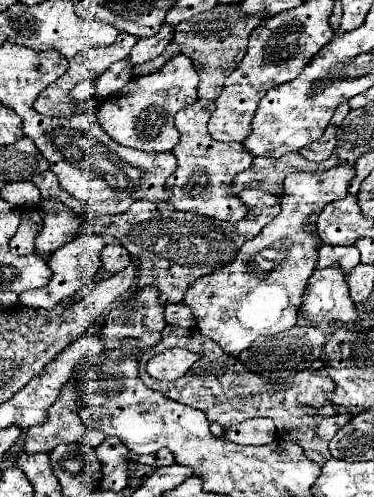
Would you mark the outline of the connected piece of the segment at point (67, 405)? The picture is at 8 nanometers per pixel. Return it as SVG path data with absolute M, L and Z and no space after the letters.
M69 383L61 391L59 399L51 405L47 423L39 425L39 427L31 427L27 431L21 453L27 453L27 455L49 453L59 443L81 441L87 427L83 425L77 409L79 409L77 389L73 383Z

